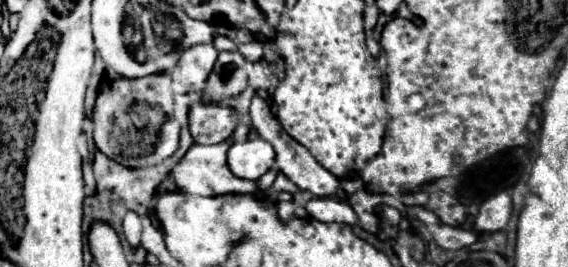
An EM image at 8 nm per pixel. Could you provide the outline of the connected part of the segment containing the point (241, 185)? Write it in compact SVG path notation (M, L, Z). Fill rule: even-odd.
M229 138L215 146L203 146L193 144L189 152L175 164L173 168L173 180L175 184L187 194L187 196L227 196L227 194L255 194L257 186L249 180L233 176L233 172L227 166L227 150L235 142L235 138Z

